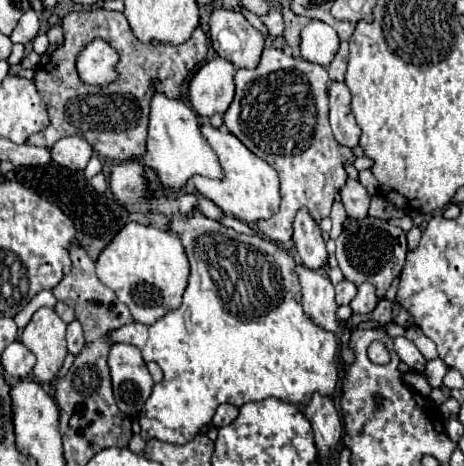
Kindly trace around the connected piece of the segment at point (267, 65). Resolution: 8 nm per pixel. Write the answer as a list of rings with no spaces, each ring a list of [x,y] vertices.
[[[270,46],[270,48],[264,48],[260,64],[250,70],[240,68],[234,74],[234,82],[236,82],[236,96],[230,104],[230,108],[224,112],[224,124],[250,152],[254,152],[258,158],[268,162],[278,172],[280,184],[282,184],[280,210],[270,220],[256,220],[254,224],[266,238],[288,244],[292,240],[292,222],[300,208],[306,208],[316,222],[330,216],[334,196],[336,196],[336,192],[340,192],[340,188],[348,180],[344,164],[352,164],[356,160],[356,156],[354,156],[352,148],[338,144],[330,130],[330,122],[328,122],[330,78],[328,78],[326,68],[306,62],[302,58],[288,56],[284,50]]]

